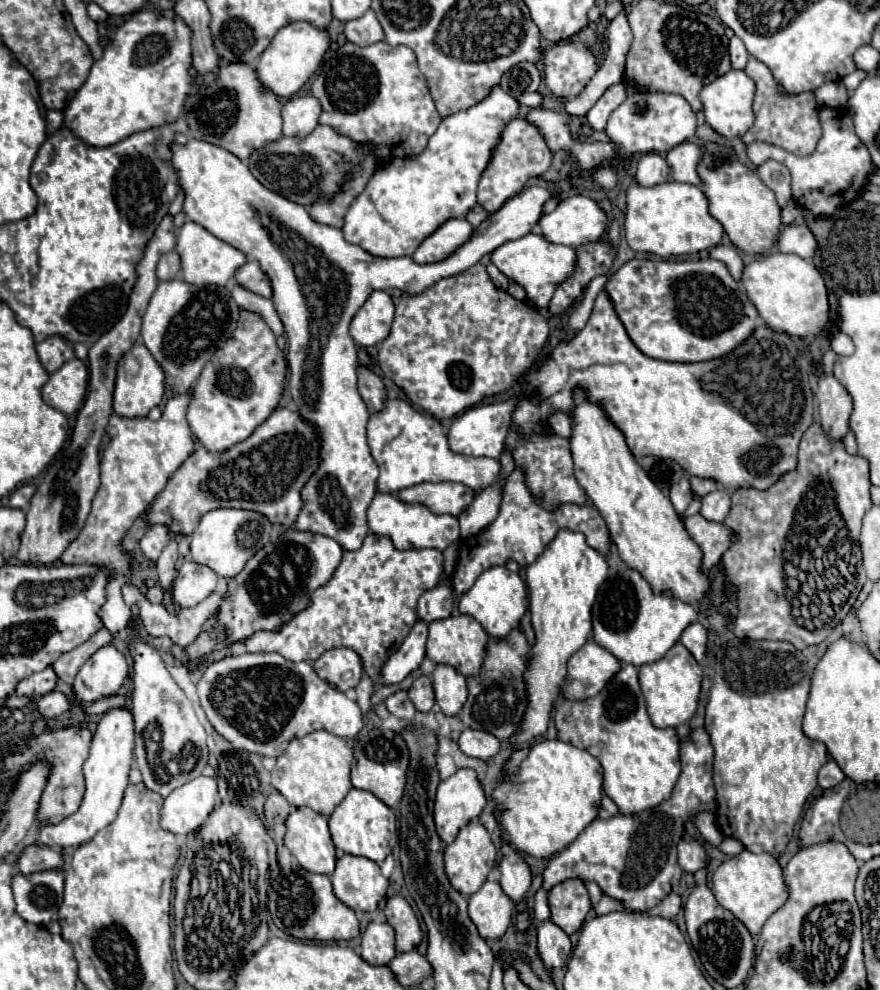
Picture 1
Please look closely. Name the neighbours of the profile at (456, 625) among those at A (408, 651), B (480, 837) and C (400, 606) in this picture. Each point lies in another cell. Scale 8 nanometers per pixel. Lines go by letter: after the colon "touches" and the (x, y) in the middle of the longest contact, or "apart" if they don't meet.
A: touches (426, 641)
B: apart
C: apart

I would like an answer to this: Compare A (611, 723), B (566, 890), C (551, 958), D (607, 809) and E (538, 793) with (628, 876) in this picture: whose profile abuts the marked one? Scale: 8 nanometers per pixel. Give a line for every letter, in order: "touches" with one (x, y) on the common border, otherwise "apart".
A: touches (671, 792)
B: touches (556, 885)
C: touches (541, 921)
D: touches (610, 817)
E: touches (574, 839)

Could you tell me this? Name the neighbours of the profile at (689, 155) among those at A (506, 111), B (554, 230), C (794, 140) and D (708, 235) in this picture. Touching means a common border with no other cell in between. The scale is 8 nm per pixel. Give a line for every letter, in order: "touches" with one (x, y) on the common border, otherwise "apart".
A: apart
B: apart
C: apart
D: touches (685, 182)

